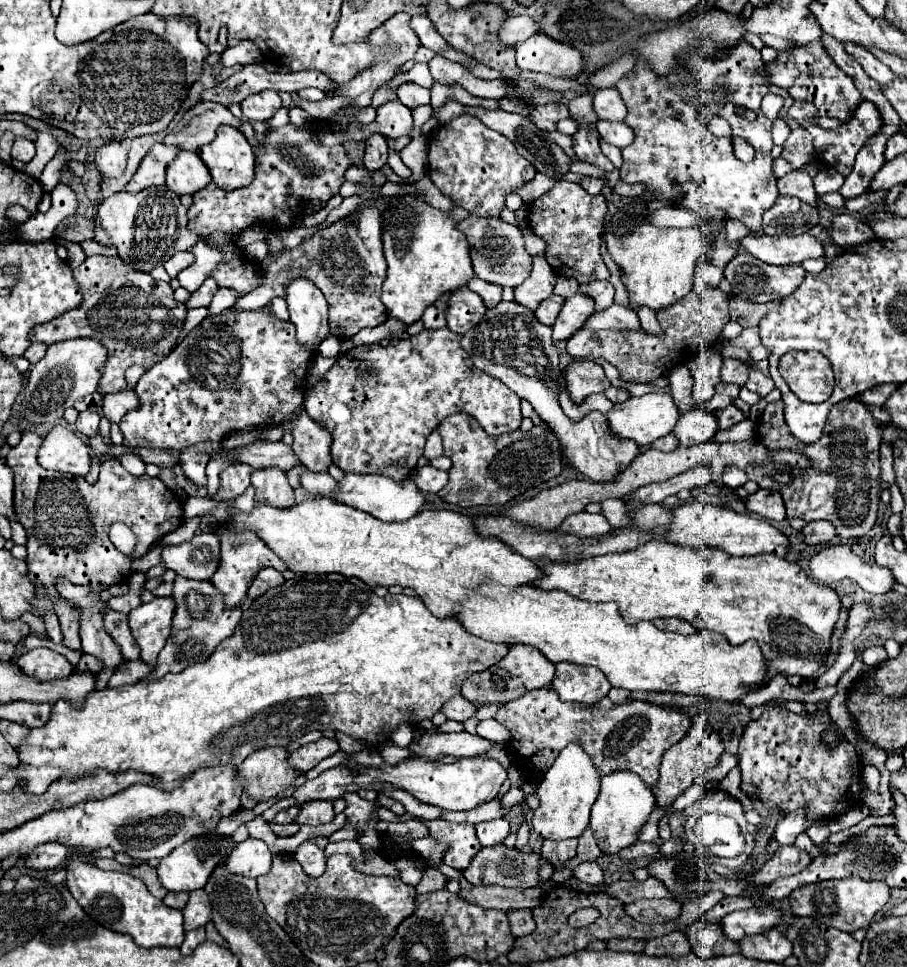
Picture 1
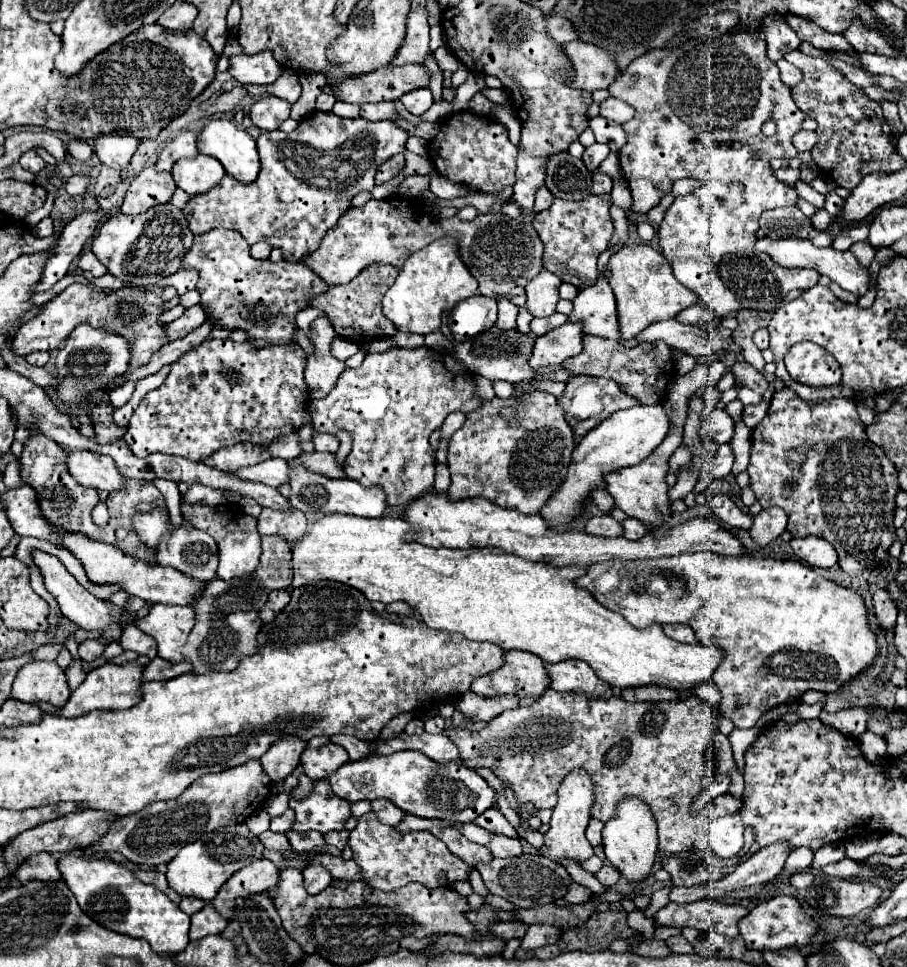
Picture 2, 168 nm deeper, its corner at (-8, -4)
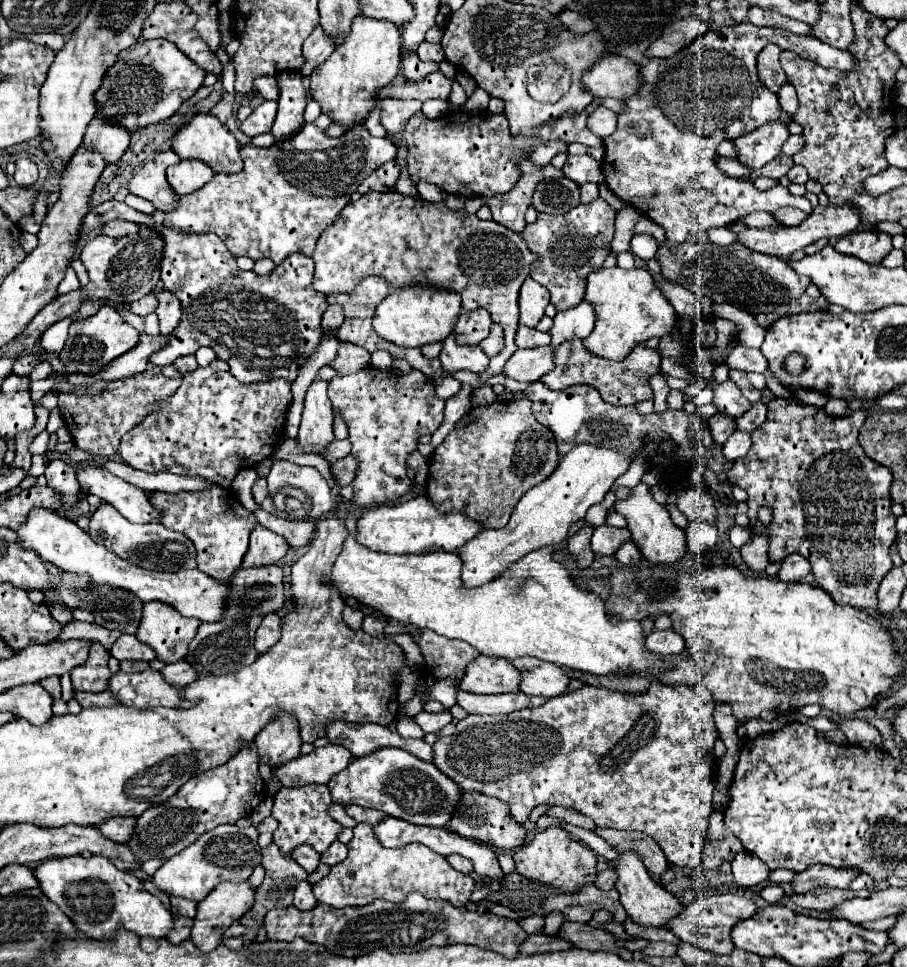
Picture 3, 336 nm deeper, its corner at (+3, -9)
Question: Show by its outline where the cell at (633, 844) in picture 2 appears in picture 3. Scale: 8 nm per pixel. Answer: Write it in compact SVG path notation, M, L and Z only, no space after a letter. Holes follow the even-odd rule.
M632 850L618 852L618 858L612 860L612 870L618 874L616 890L620 894L620 902L634 922L642 926L664 926L664 920L670 920L672 916L676 916L676 912L680 912L682 904L668 890L664 890L658 882L650 878L636 852Z

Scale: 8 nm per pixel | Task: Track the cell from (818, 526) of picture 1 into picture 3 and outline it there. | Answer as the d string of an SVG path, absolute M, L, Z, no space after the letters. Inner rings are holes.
M790 554L782 562L782 568L778 572L778 578L784 580L784 582L796 582L796 580L804 578L810 572L812 572L812 566L810 566L810 562L804 556Z

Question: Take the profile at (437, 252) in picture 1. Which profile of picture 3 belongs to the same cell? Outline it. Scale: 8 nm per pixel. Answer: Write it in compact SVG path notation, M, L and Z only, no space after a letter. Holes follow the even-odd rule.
M412 284L396 288L388 294L374 312L374 330L400 346L424 346L430 342L442 342L450 332L456 316L462 314L462 298L454 290L432 288L428 284Z

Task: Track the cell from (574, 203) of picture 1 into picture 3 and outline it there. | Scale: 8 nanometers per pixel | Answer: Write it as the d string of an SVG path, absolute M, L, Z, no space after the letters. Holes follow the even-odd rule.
M598 198L590 204L578 204L576 208L572 208L566 214L560 214L560 216L556 216L556 214L538 214L536 222L526 224L522 236L524 236L530 252L538 256L538 260L532 262L530 276L536 282L540 282L544 288L548 288L550 302L556 308L576 306L576 304L580 304L580 300L584 300L588 274L594 272L596 268L600 268L604 258L610 254L610 242L614 238L614 220L616 220L616 210L612 210L610 204L604 198Z

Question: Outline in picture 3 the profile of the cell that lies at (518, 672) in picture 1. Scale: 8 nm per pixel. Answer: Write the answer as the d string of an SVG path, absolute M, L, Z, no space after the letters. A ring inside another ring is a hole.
M478 656L468 664L466 674L460 680L460 690L472 694L520 692L520 672L504 658Z

